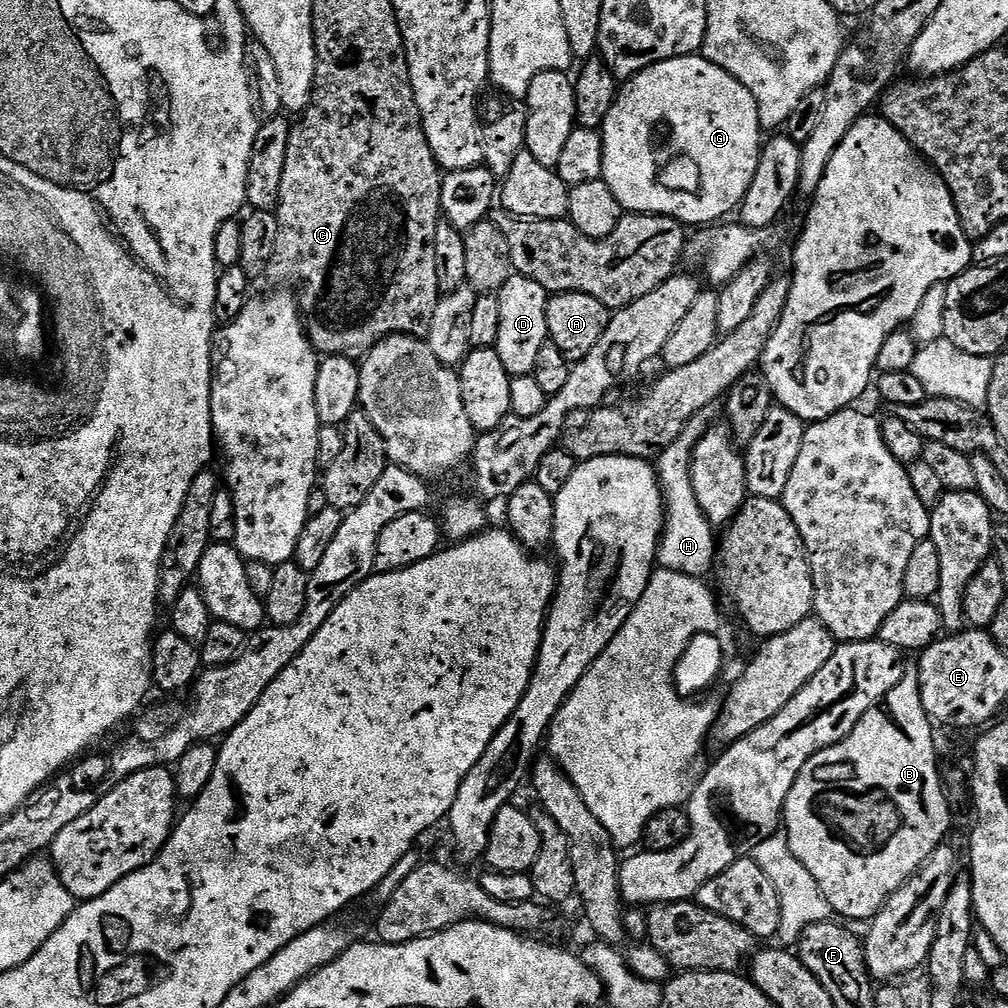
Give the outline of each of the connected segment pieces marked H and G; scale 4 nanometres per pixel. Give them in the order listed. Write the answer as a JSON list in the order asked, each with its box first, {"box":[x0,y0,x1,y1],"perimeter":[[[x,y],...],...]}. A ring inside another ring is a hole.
[{"box":[656,408,718,578],"perimeter":[[[704,408],[699,415],[687,423],[685,430],[675,442],[656,458],[657,476],[660,488],[663,490],[665,503],[664,533],[660,539],[657,552],[657,563],[676,573],[702,578],[706,572],[715,567],[718,554],[718,542],[714,538],[714,526],[709,522],[701,508],[698,498],[694,495],[692,480],[692,456],[697,442],[711,427],[712,408]]]},{"box":[602,54,762,226],"perimeter":[[[702,54],[663,60],[627,81],[619,89],[610,114],[606,114],[602,135],[602,179],[614,190],[614,198],[622,202],[624,209],[632,214],[668,216],[685,226],[712,226],[739,209],[750,182],[754,182],[762,147],[754,94]]]}]

